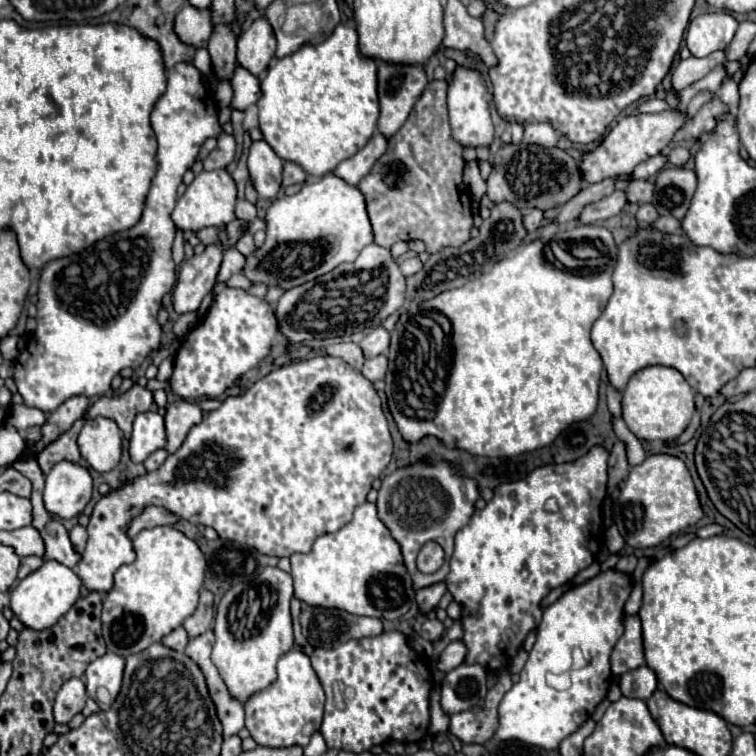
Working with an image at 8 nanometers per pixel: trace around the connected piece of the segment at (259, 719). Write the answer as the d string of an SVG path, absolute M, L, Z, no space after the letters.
M290 650L278 660L278 678L266 690L254 694L246 704L246 728L260 746L284 748L292 744L306 746L310 736L318 732L324 714L324 690L310 664L310 658L302 650Z

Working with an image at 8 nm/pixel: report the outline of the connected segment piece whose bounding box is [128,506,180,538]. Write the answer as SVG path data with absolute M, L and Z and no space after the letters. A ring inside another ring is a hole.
M148 506L138 518L132 520L130 528L128 528L128 536L134 538L140 530L144 528L154 528L154 526L174 526L180 518L172 512L168 512L166 508L158 508L158 506Z

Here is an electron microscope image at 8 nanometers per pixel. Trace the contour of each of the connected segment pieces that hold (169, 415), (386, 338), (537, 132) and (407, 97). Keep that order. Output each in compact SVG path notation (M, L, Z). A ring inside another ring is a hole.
M174 400L172 404L166 406L164 422L166 422L166 436L168 436L166 450L168 450L168 454L172 454L180 448L188 430L194 424L202 422L202 408L196 402Z
M378 326L370 334L364 336L364 340L360 342L360 348L362 348L366 358L374 358L374 356L386 354L388 352L388 344L390 344L390 332L384 330L382 326Z
M530 124L524 130L524 142L528 144L538 144L538 146L558 146L560 132L552 128L550 124Z
M378 62L378 132L382 132L382 136L390 138L402 128L426 84L424 66L394 66Z

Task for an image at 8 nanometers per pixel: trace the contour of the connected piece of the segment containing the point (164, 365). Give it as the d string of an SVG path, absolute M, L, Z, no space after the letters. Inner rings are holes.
M166 358L158 367L156 379L159 381L167 381L170 379L174 366L174 358Z

